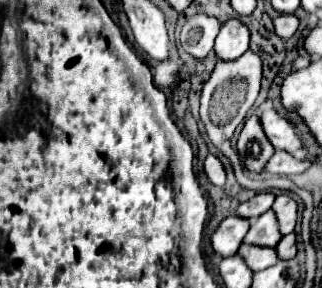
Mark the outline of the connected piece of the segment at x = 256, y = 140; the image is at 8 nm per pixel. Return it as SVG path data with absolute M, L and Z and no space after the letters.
M253 115L245 121L239 137L237 137L237 153L241 157L241 163L243 167L249 171L249 173L261 173L267 159L273 155L273 147L271 143L267 141L263 129L261 129L261 123L259 123L259 117Z

